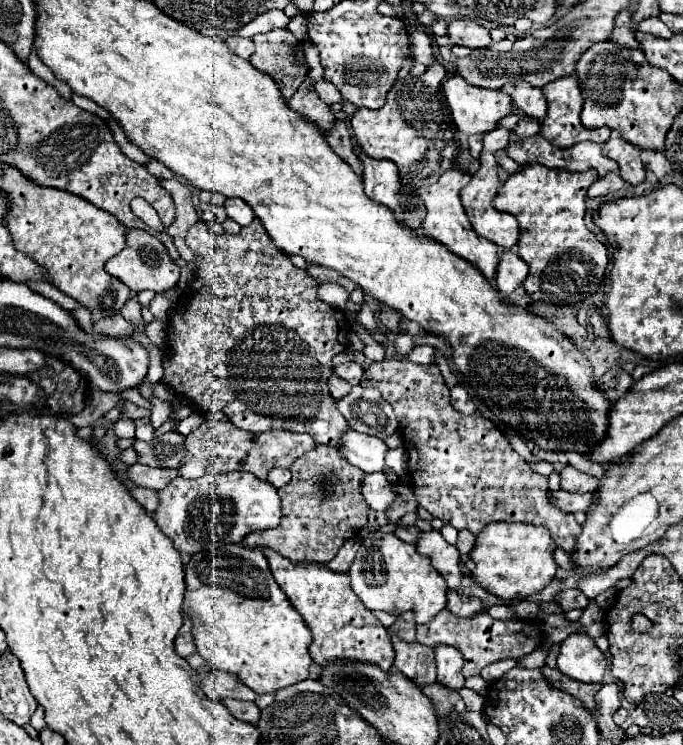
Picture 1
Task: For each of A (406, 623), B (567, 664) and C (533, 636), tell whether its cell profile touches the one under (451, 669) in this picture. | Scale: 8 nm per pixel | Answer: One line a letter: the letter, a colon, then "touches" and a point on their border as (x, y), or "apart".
A: apart
B: apart
C: touches (458, 651)

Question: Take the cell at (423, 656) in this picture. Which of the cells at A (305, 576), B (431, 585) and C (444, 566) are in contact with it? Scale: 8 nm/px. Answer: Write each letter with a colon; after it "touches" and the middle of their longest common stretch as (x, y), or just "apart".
A: touches (392, 649)
B: apart
C: apart

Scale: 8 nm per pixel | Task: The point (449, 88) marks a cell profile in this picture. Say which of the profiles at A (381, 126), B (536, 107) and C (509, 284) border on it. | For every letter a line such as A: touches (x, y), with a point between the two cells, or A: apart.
A: touches (448, 104)
B: touches (507, 94)
C: apart

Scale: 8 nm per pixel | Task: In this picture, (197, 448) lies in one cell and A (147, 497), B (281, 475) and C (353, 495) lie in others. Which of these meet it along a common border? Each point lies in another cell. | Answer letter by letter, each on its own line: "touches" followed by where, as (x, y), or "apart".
A: apart
B: touches (274, 468)
C: touches (301, 455)

